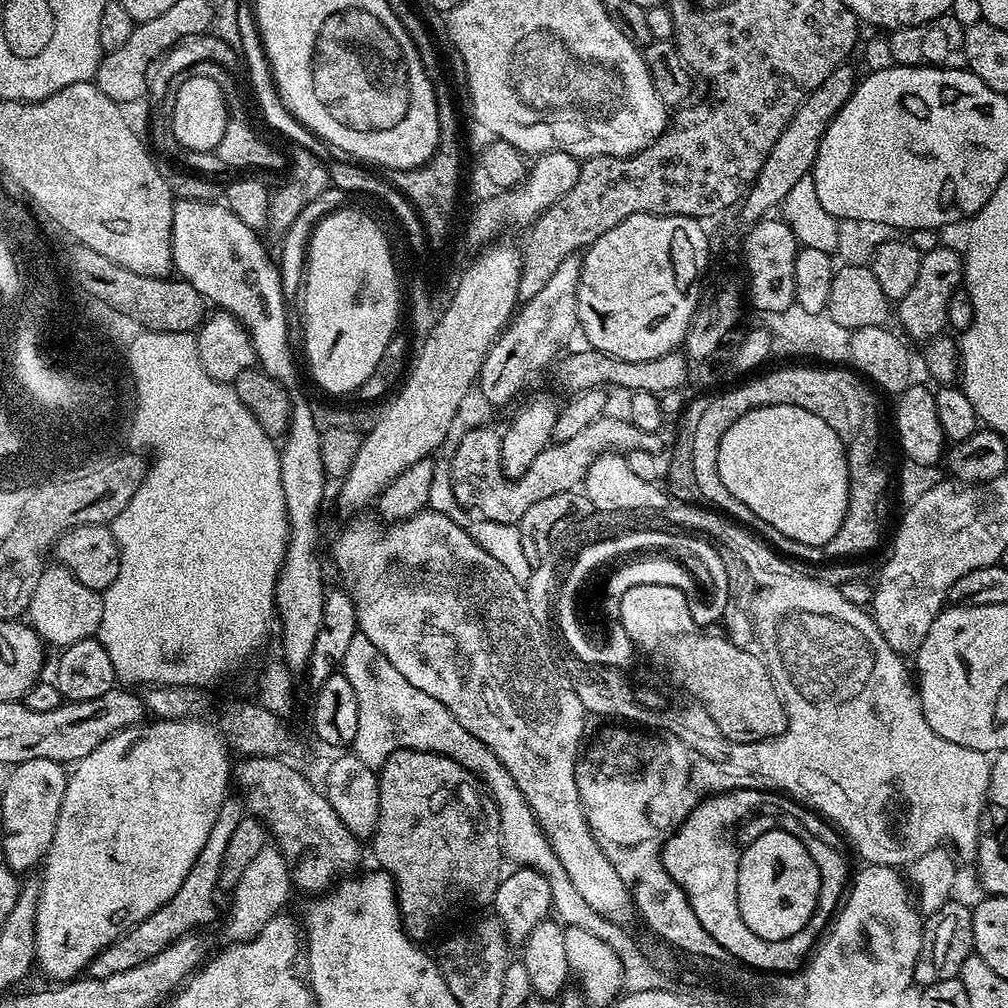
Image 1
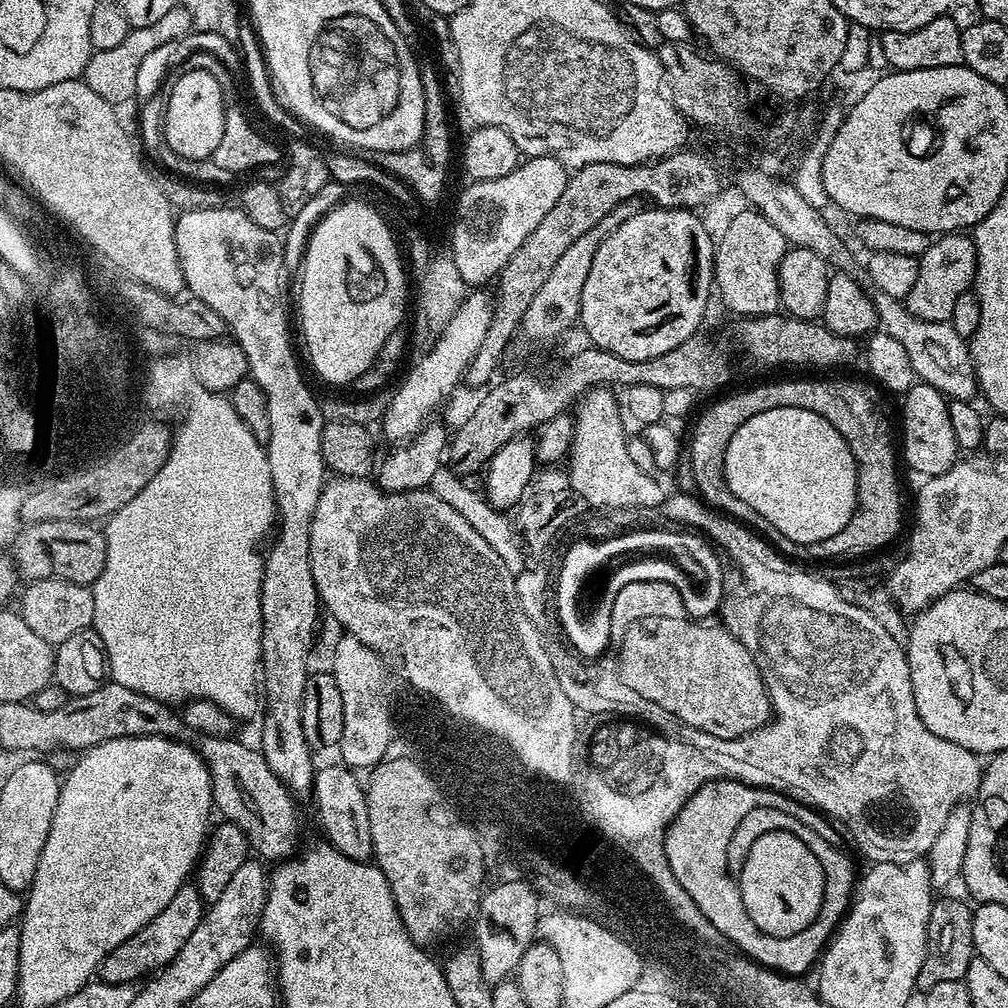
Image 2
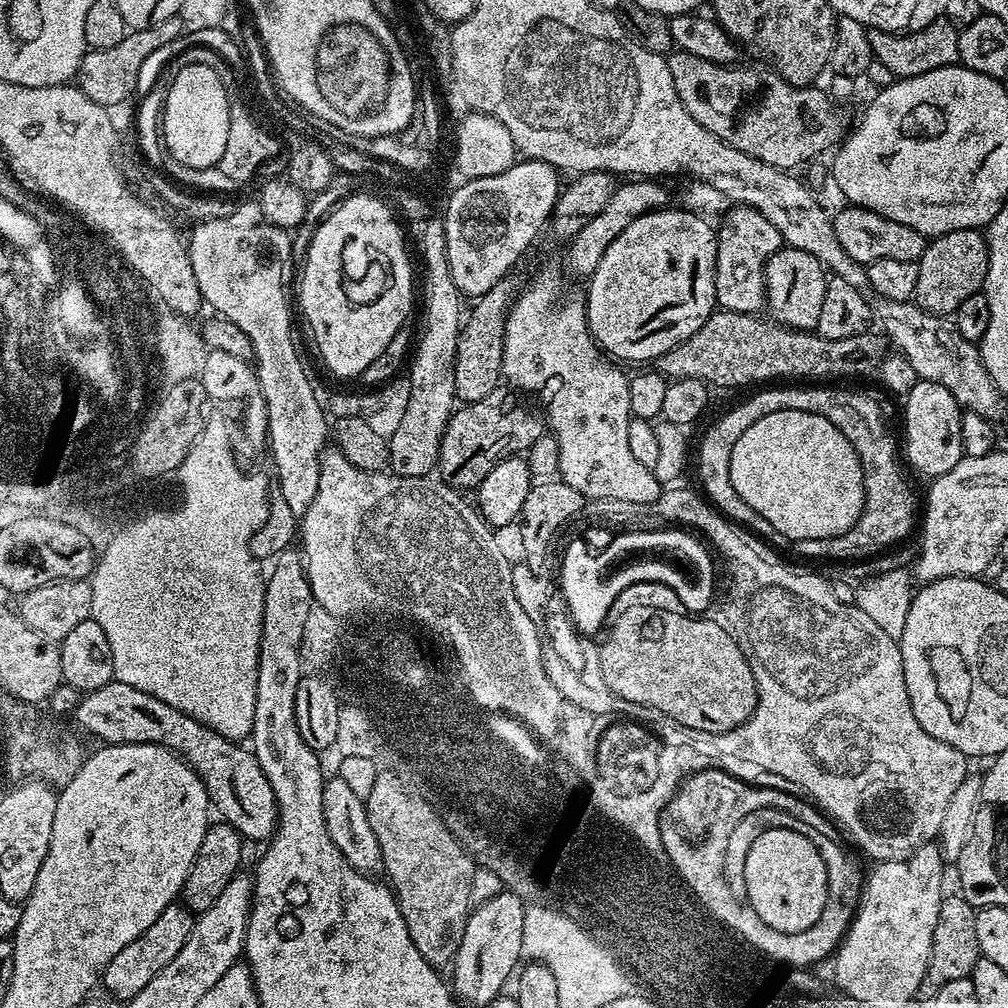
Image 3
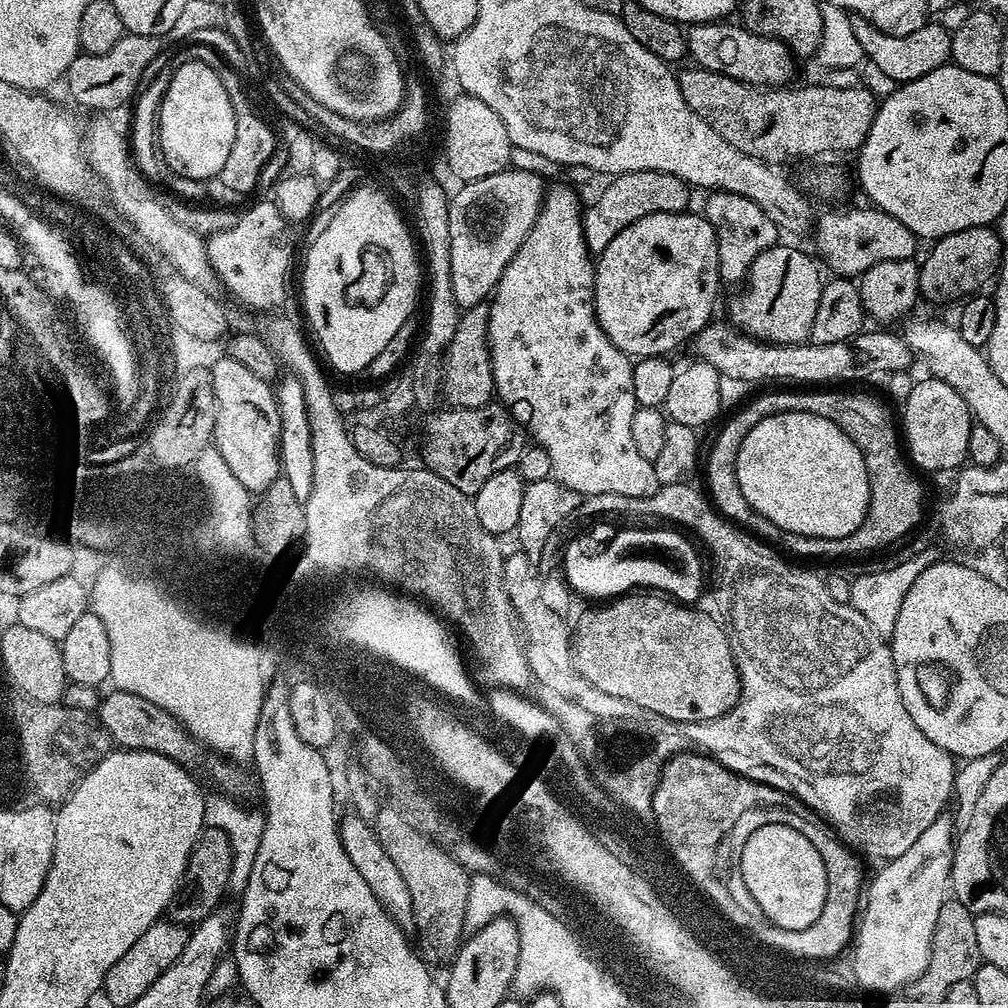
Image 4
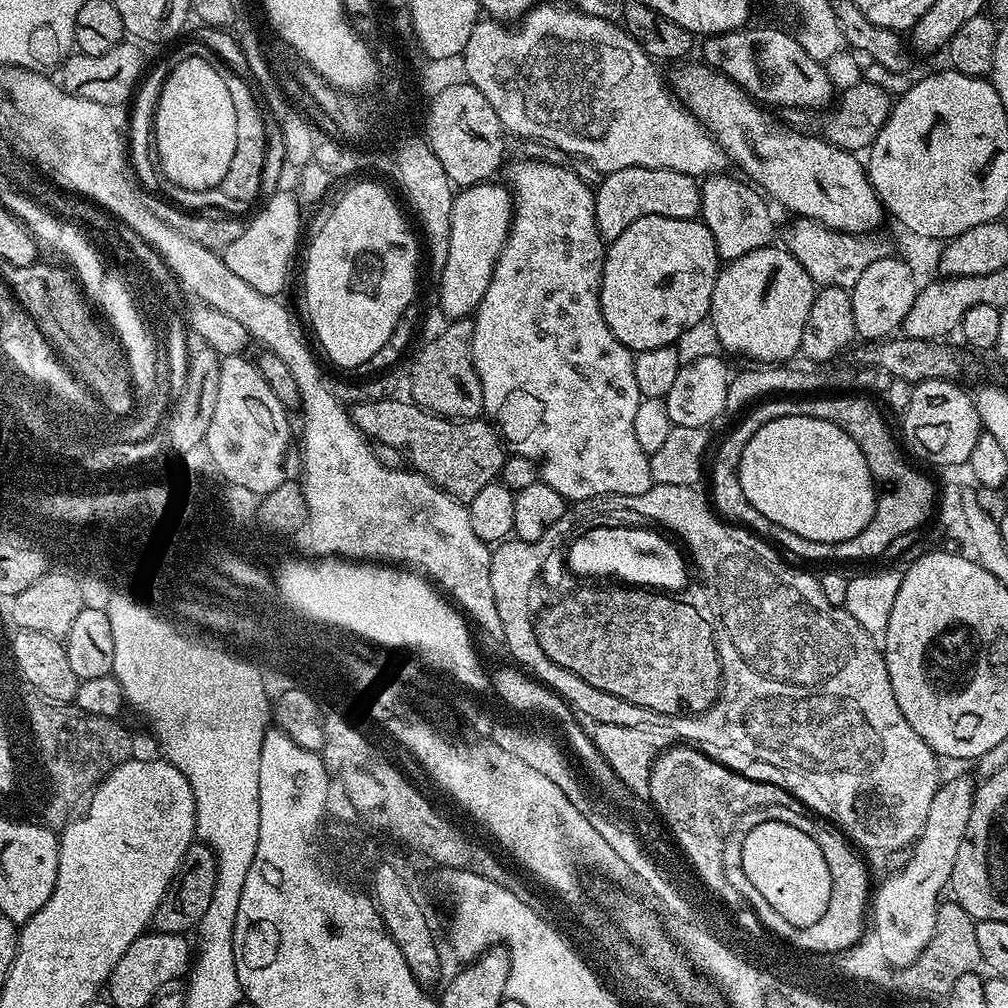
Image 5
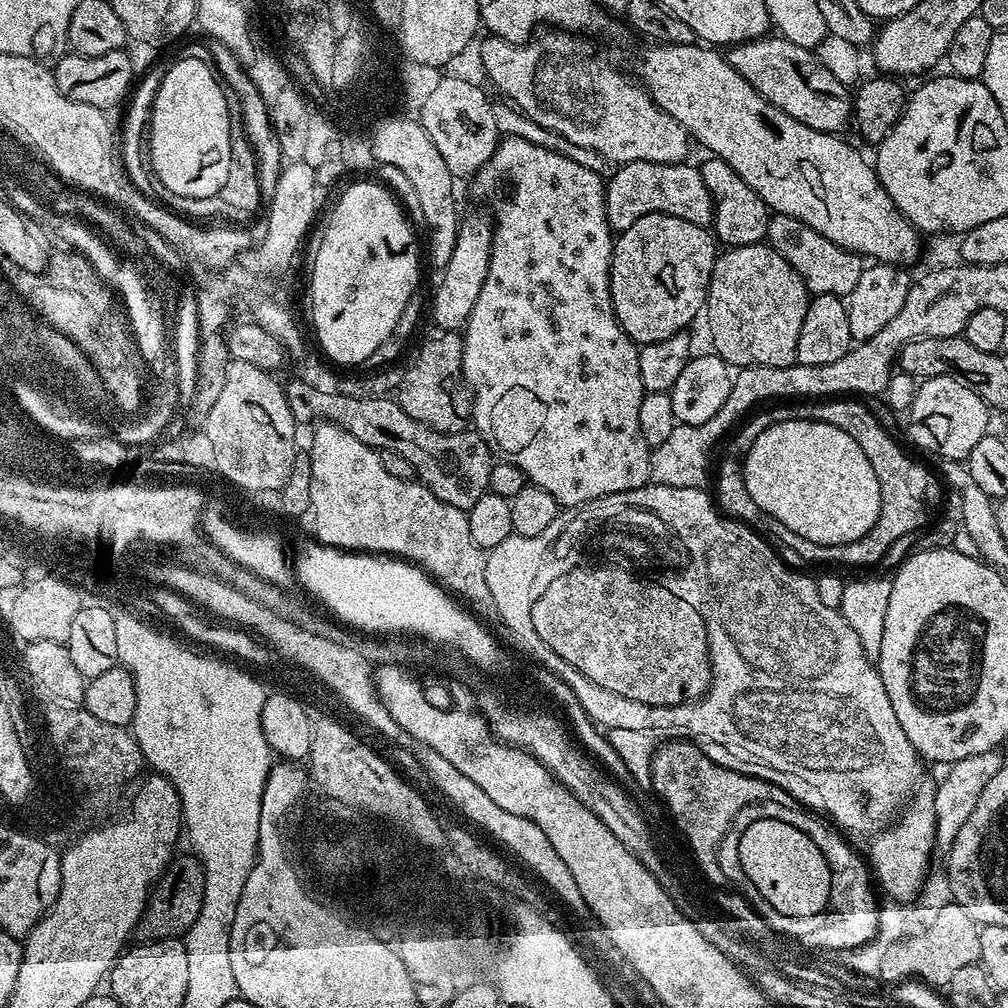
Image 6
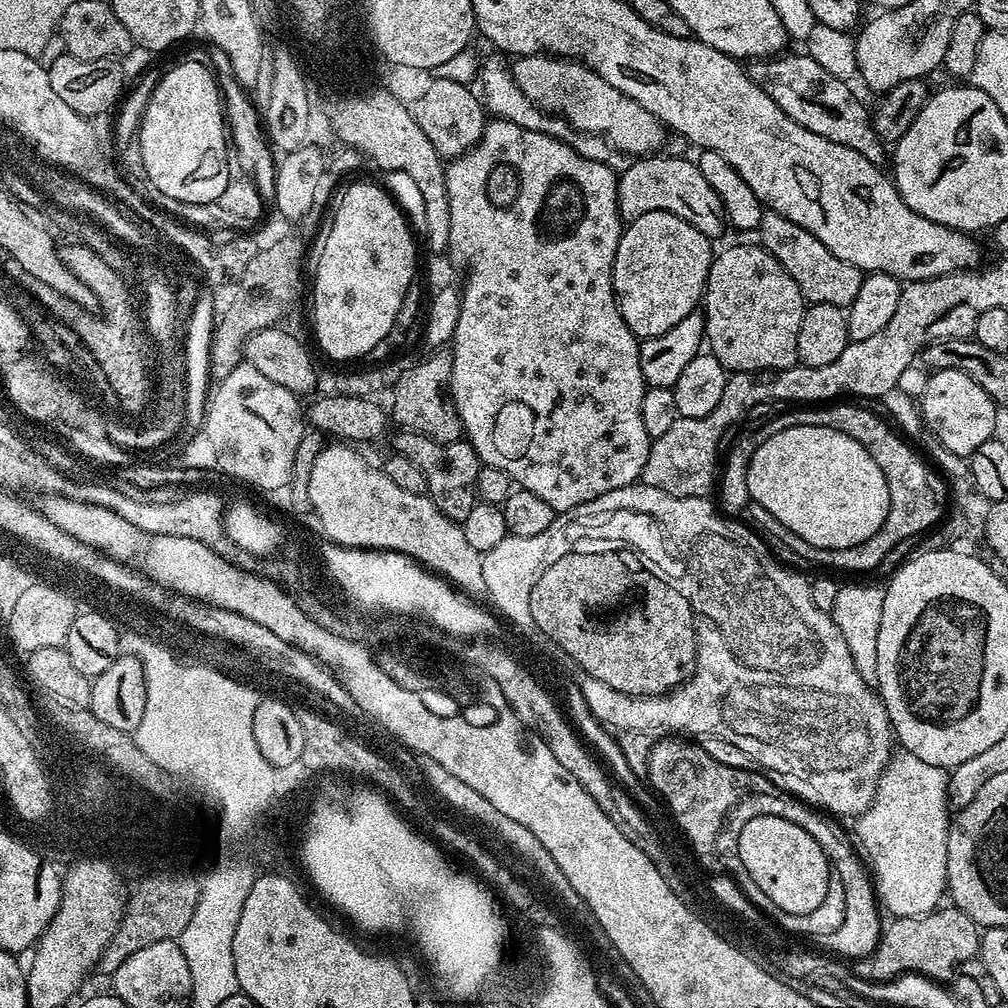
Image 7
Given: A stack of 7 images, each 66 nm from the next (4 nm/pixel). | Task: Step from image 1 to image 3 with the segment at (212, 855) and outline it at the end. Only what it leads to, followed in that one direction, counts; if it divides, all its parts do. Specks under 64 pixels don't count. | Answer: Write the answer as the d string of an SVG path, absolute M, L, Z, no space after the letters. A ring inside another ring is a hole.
M174 902L166 906L166 910L162 910L158 918L154 918L151 926L142 930L142 934L138 934L138 938L134 938L134 942L130 942L130 946L123 948L111 960L110 966L106 966L102 977L102 988L105 988L110 995L117 996L117 1001L120 1002L134 998L134 994L138 994L138 990L149 984L164 967L170 966L178 950L186 946L193 919L194 913L189 908L185 908L183 903Z

